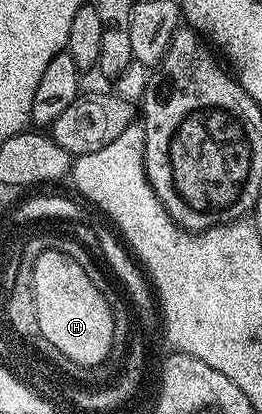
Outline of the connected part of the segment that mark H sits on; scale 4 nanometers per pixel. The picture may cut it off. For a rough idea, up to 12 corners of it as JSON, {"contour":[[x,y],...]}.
{"contour":[[50,250],[33,266],[37,323],[89,365],[113,320],[89,271]]}

